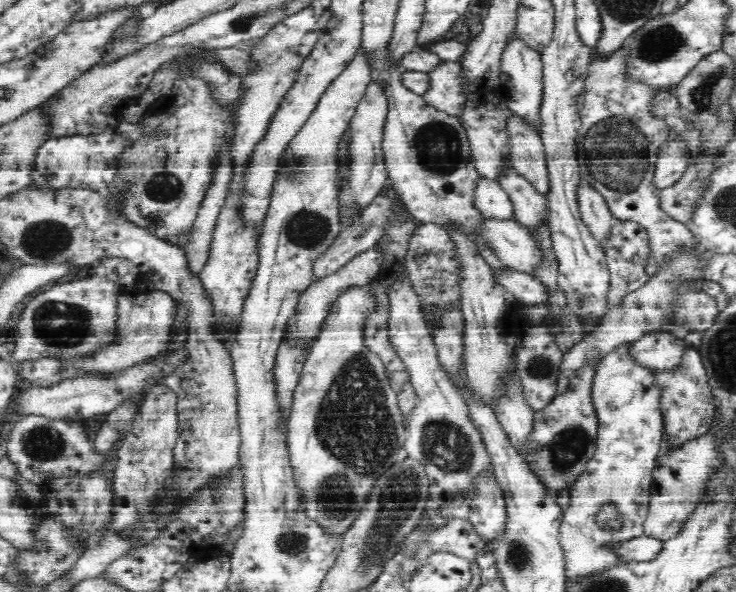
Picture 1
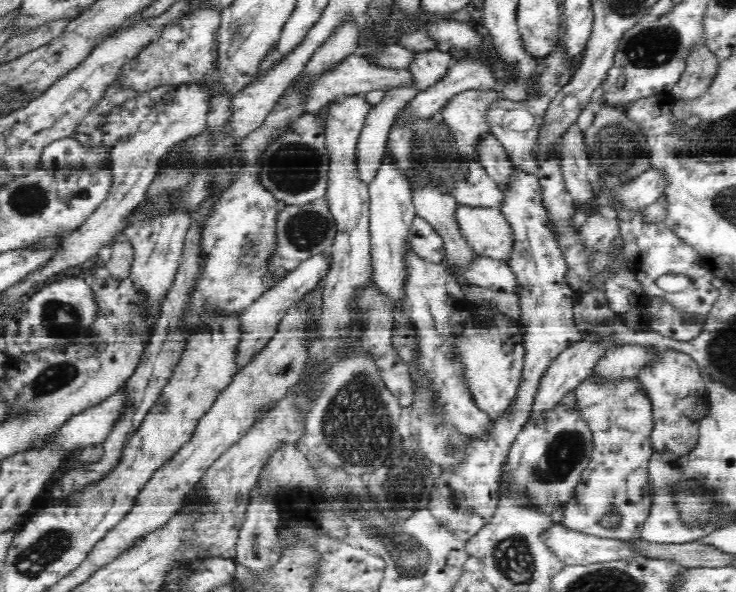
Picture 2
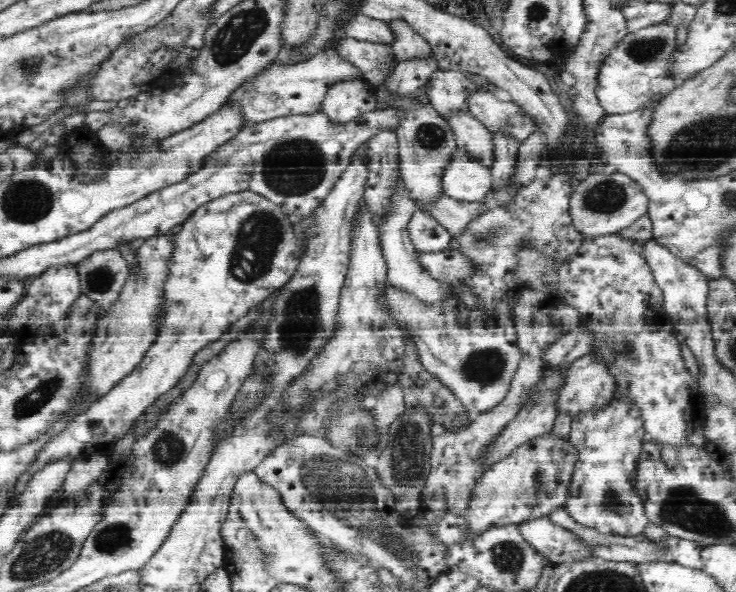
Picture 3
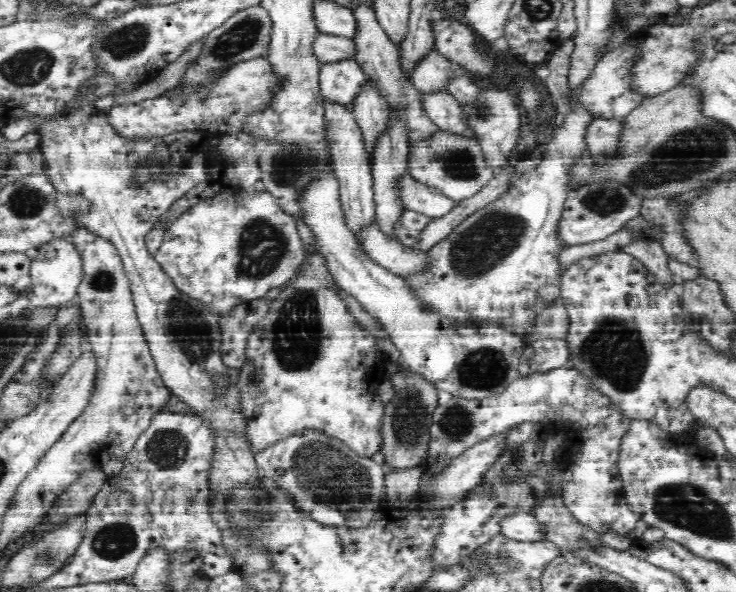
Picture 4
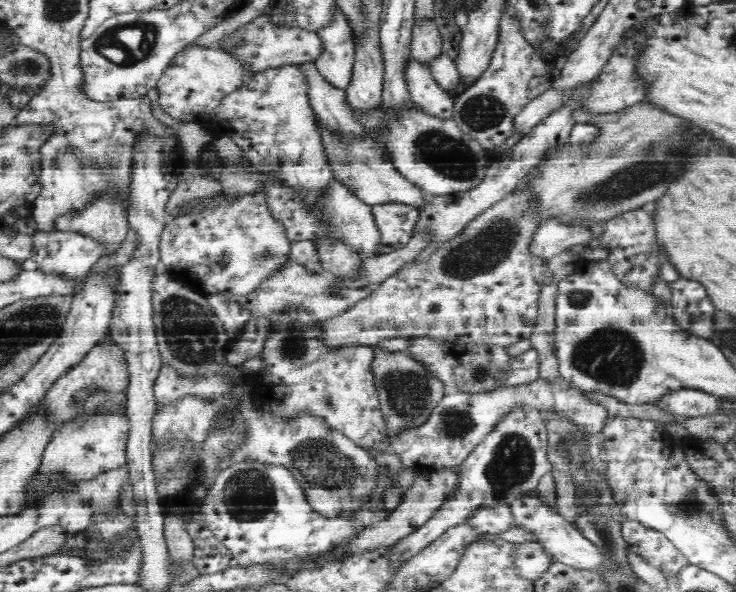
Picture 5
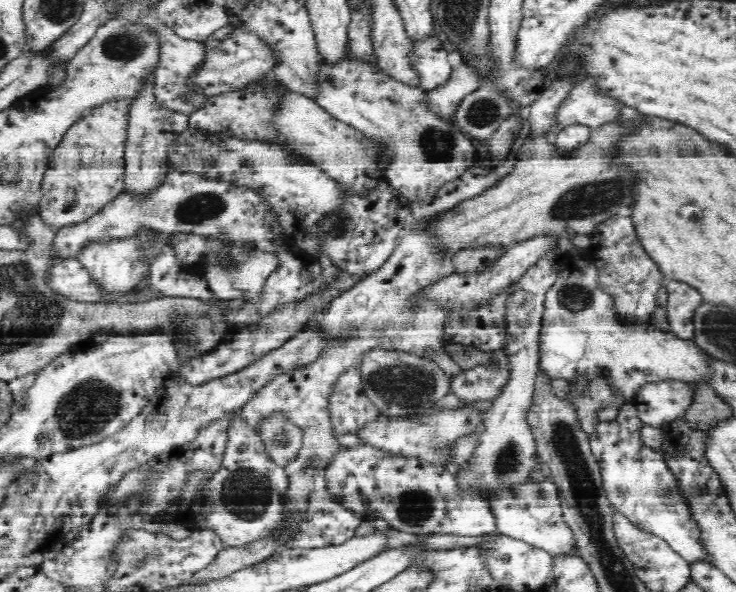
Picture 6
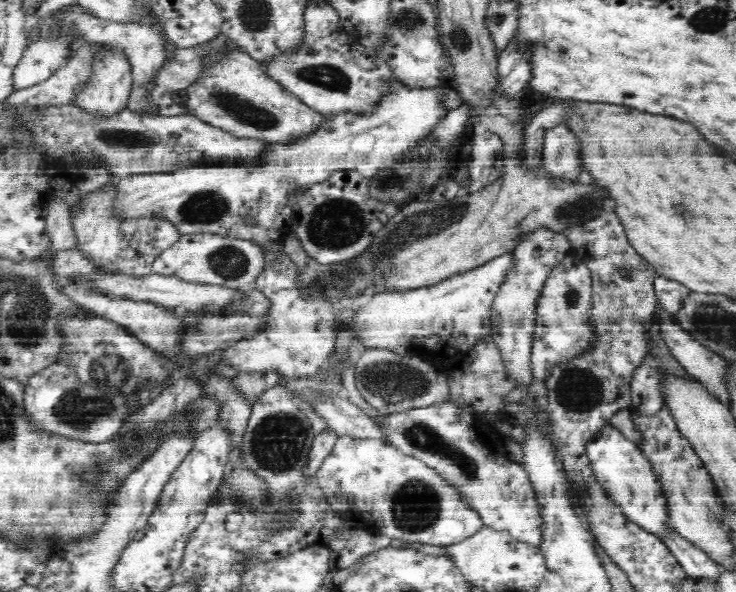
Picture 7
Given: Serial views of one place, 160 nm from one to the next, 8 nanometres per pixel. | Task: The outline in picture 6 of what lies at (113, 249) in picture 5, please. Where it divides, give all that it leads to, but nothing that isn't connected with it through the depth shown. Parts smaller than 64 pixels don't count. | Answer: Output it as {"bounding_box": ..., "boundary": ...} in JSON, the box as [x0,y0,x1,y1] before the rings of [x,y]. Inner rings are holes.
{"bounding_box":[38,101,130,230],"boundary":[[[127,101],[106,103],[92,108],[67,130],[59,147],[50,159],[43,182],[44,194],[38,206],[42,222],[54,230],[84,222],[96,216],[107,204],[114,202],[125,192],[125,146],[130,103]]]}

